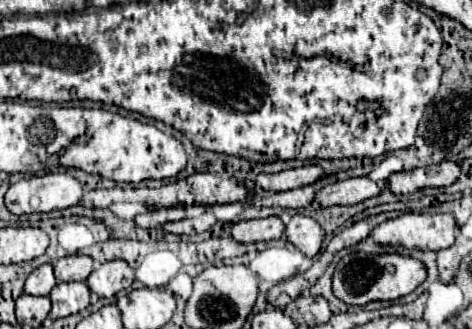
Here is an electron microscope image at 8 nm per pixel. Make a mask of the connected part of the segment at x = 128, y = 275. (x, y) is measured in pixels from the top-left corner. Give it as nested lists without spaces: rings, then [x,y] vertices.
[[[114,259],[94,269],[86,281],[92,293],[112,299],[118,291],[130,289],[130,285],[134,283],[134,269],[126,261]]]

